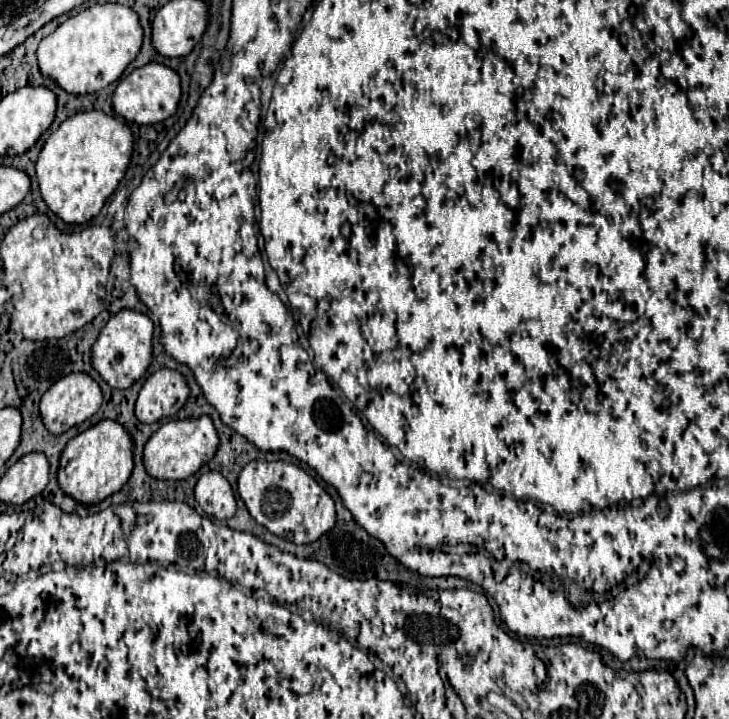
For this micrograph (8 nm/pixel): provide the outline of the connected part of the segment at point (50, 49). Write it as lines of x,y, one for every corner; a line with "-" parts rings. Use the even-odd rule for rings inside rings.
95,3
61,23
39,43
37,59
41,73
51,77
67,93
83,95
99,91
117,81
125,67
137,57
143,45
143,27
139,15
121,3

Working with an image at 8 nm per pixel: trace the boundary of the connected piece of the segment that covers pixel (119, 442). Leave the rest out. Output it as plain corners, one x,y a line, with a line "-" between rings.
103,419
69,441
59,461
59,485
77,501
91,505
117,493
133,471
133,439
129,431
111,419

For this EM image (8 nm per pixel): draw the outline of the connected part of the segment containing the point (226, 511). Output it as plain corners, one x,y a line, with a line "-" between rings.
219,471
203,473
195,485
195,499
207,515
231,519
237,511
237,501
229,481

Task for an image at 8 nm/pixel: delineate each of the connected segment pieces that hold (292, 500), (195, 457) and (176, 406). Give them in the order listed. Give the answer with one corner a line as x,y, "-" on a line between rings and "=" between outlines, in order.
251,461
239,475
239,495
251,517
265,525
273,535
301,545
313,543
335,527
335,501
301,467
287,461
=
209,415
189,417
189,419
173,419
147,441
145,445
145,469
151,477
157,479
187,479
201,465
213,459
219,447
219,435
=
175,369
155,371
139,391
135,413
139,421
153,423
163,417
175,417
189,397
185,377

